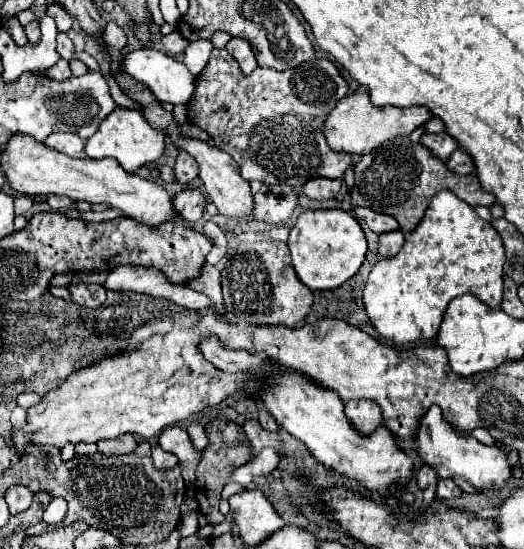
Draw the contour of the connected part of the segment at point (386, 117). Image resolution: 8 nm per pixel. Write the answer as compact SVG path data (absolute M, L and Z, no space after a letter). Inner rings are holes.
M356 91L338 101L330 117L326 119L326 141L332 149L346 151L350 155L364 155L382 145L382 141L396 135L410 135L414 129L422 127L432 119L432 113L426 107L376 107L370 101L366 91Z

